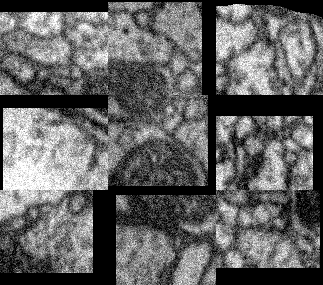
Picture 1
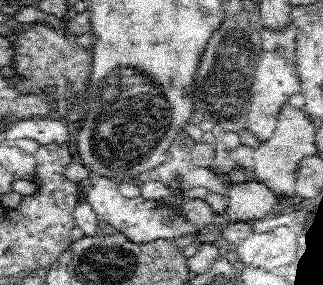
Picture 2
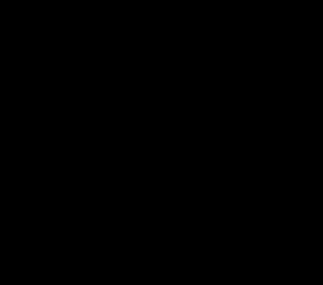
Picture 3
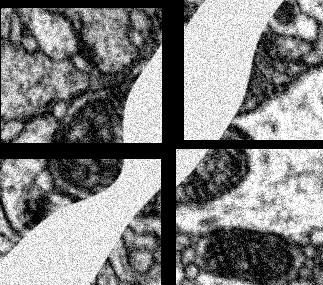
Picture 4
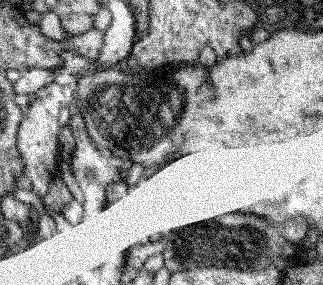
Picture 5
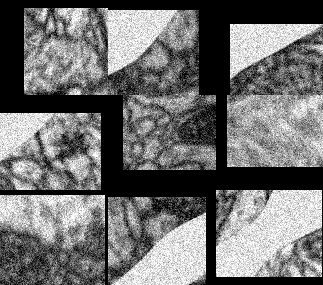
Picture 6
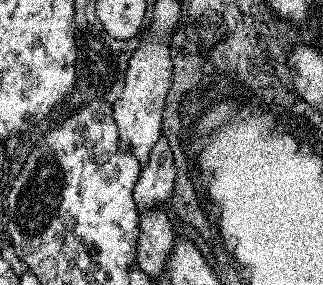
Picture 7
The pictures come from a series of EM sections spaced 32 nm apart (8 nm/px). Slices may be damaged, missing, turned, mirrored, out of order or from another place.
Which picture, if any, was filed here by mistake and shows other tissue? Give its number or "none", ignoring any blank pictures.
7

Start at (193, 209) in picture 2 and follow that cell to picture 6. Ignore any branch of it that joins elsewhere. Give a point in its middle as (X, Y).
(80, 167)

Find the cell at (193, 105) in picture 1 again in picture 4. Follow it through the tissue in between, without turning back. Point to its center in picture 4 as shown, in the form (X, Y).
(142, 260)

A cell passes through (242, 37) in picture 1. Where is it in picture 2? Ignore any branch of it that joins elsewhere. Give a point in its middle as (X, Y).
(276, 162)

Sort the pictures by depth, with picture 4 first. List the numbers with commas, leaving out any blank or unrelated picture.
4, 6, 2, 5, 1

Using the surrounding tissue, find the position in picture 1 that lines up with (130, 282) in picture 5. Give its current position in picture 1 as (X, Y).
(223, 74)

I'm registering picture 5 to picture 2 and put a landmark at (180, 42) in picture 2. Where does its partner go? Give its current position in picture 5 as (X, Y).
(223, 141)

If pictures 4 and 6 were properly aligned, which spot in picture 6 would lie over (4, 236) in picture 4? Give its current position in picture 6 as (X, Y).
(37, 163)

